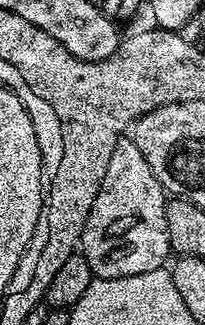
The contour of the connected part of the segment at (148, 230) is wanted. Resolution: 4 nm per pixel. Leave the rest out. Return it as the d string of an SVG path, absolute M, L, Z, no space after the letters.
M131 137L119 139L114 145L114 153L110 153L109 164L106 165L106 177L102 177L98 197L94 197L90 217L86 217L86 225L80 235L79 250L86 257L93 276L97 279L134 277L138 273L159 271L169 262L170 248L166 233L166 192L164 186L152 176L150 165L146 165L146 157L142 157L138 145L134 145Z

